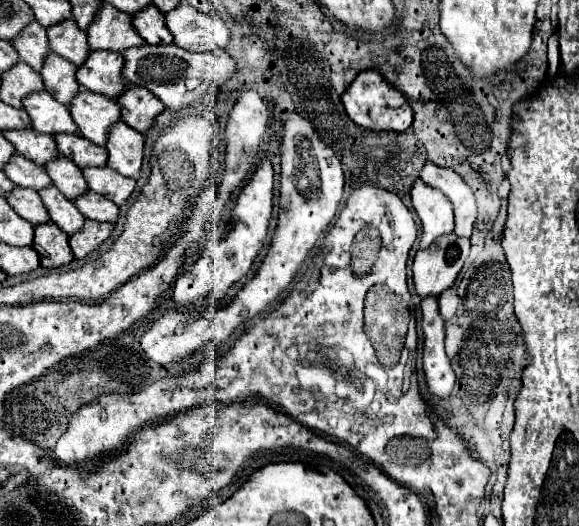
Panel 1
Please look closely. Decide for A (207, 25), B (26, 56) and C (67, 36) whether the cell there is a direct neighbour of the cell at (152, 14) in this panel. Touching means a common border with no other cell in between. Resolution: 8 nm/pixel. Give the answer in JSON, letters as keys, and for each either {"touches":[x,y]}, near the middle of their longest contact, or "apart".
{"A":{"touches":[168,29]},"B":"apart","C":"apart"}

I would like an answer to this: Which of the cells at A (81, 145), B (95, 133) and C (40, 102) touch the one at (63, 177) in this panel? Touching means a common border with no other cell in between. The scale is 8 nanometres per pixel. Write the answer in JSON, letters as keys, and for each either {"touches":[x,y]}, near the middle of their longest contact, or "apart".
{"A":{"touches":[72,161]},"B":"apart","C":"apart"}

